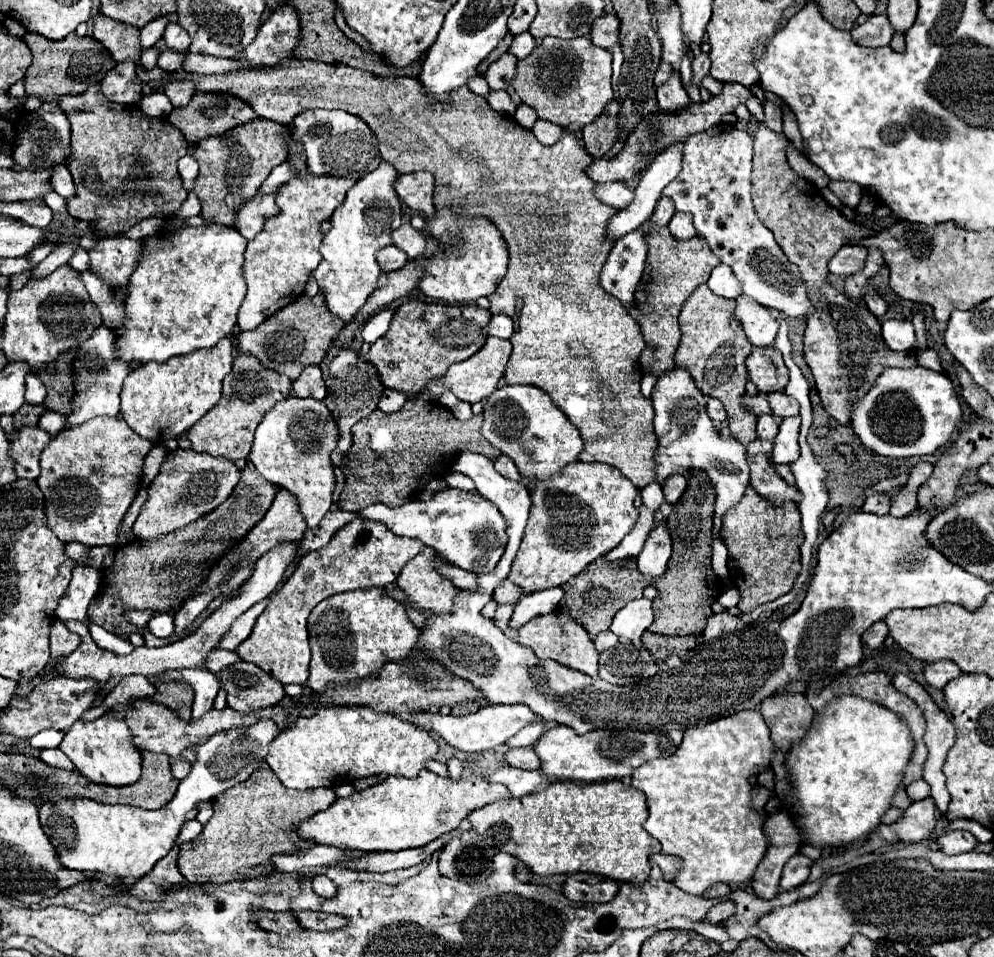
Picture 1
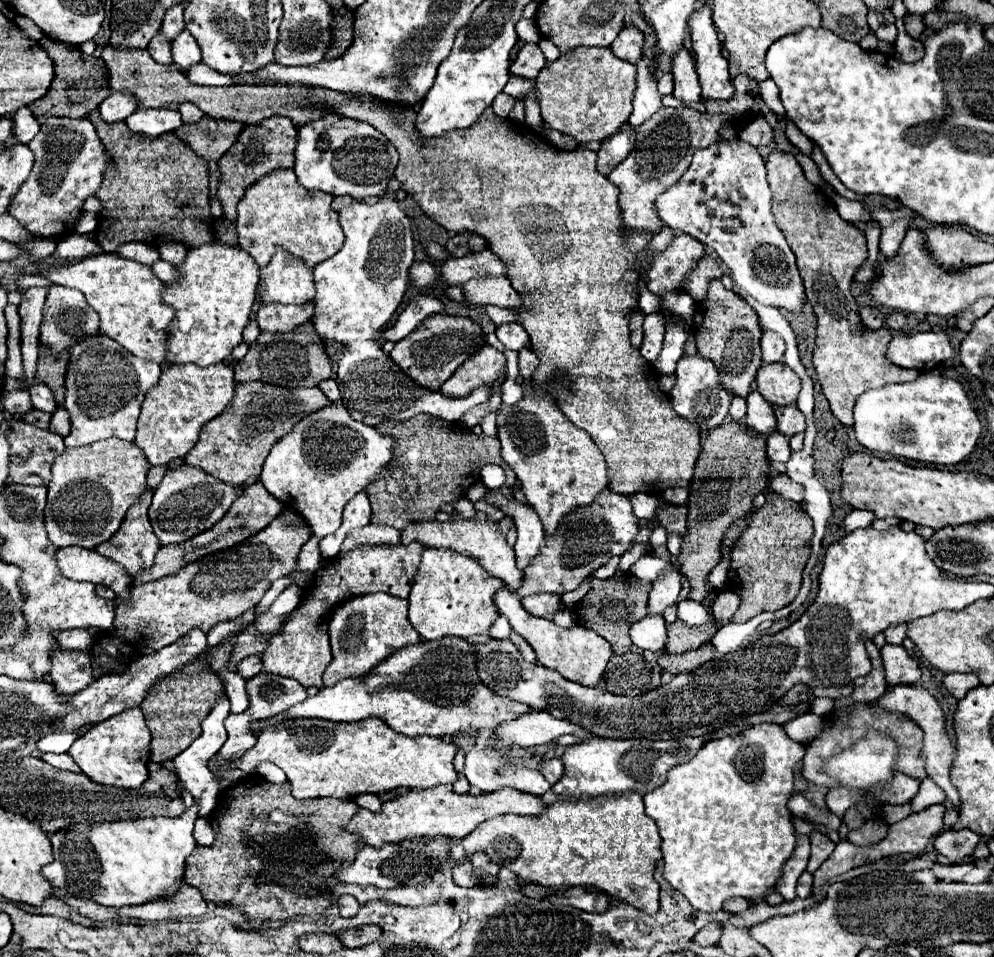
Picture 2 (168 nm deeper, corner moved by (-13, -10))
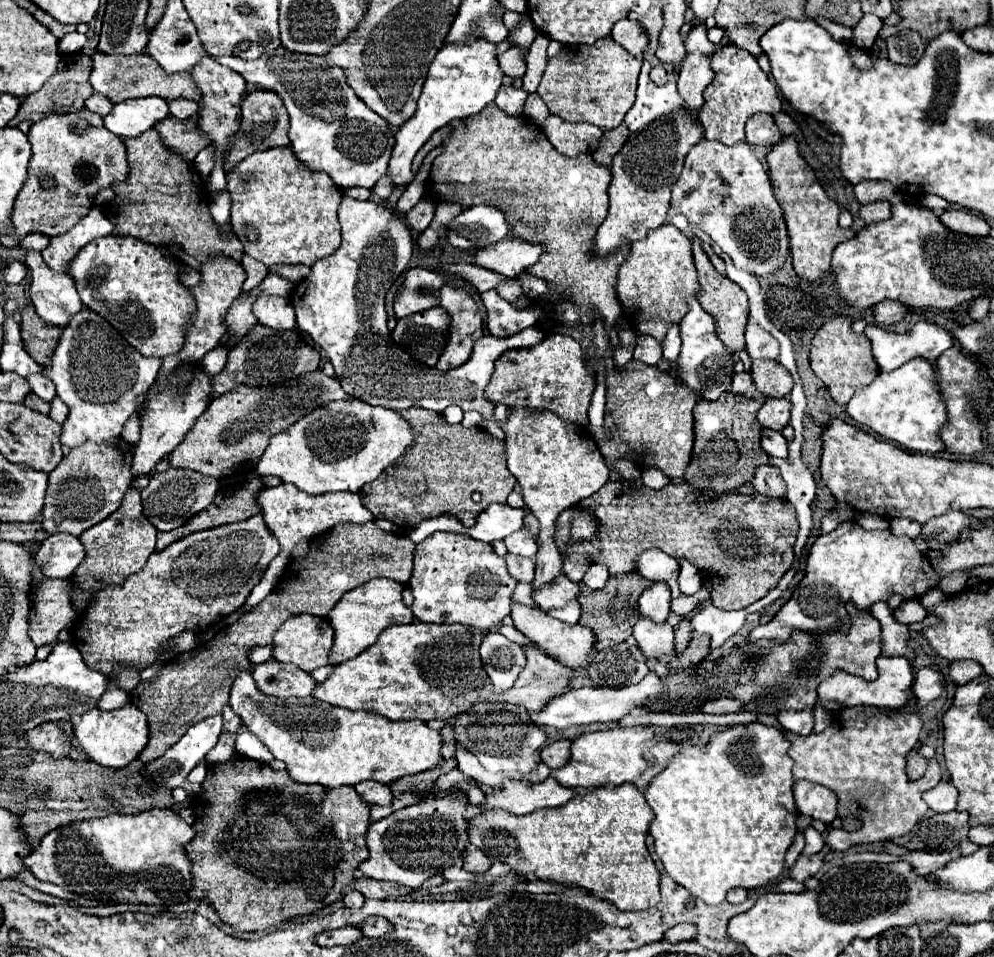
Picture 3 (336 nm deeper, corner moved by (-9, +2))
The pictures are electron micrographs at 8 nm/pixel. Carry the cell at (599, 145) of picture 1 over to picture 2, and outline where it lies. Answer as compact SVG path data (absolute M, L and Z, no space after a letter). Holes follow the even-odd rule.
M626 122L620 132L610 136L608 140L602 140L598 148L598 172L608 176L634 148L636 130Z

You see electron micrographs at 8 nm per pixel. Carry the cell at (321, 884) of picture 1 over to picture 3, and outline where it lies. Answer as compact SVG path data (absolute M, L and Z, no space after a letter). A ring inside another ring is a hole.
M352 890L352 892L348 892L344 896L344 906L346 908L362 908L364 902L366 902L366 898L360 892L356 892L356 890Z

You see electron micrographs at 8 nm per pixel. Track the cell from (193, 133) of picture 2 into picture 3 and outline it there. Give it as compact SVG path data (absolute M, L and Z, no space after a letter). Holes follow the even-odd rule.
M172 116L160 120L160 124L156 124L156 132L162 138L164 146L168 146L174 154L180 154L184 160L194 160L196 154L210 144L210 140L206 136L202 136L196 128L190 132L184 132L184 122L176 120Z

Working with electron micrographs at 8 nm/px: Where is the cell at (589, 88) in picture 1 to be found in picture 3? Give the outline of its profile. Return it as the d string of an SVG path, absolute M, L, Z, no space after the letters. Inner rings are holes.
M600 38L592 46L564 46L556 58L548 60L536 92L552 114L568 122L590 122L610 130L624 120L634 104L640 66L642 60L632 58L612 38Z

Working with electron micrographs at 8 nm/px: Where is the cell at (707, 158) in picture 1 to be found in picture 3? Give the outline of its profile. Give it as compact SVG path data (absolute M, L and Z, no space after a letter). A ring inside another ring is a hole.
M700 140L688 152L684 170L672 188L672 206L698 224L732 262L754 274L764 276L776 272L788 254L788 234L770 178L756 158L750 144L724 146L716 140Z

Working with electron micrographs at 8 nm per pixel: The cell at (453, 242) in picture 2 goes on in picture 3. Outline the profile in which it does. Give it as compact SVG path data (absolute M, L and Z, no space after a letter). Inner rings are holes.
M478 204L462 210L448 226L446 240L462 250L478 250L510 234L510 222L494 206Z

